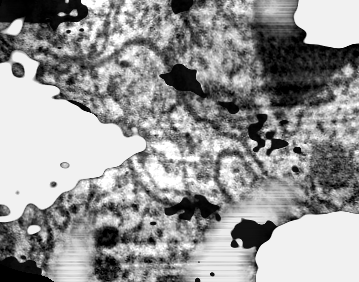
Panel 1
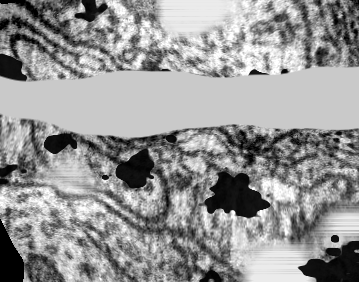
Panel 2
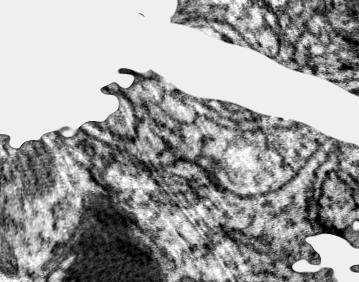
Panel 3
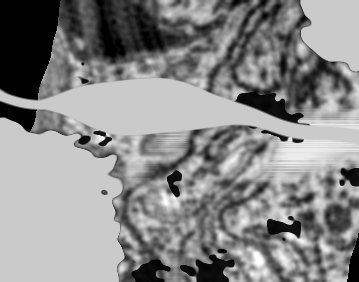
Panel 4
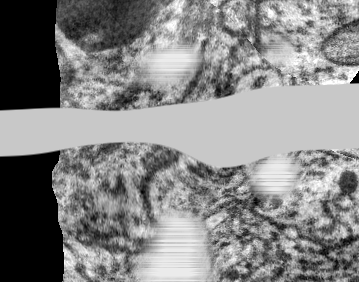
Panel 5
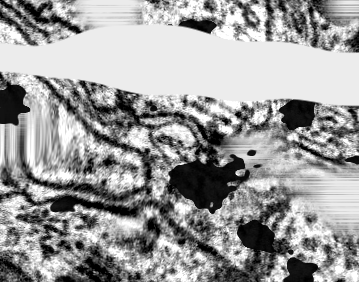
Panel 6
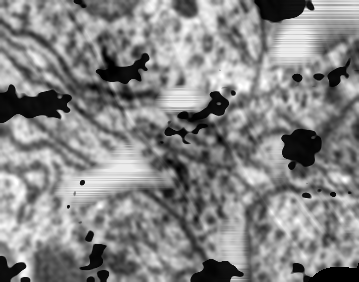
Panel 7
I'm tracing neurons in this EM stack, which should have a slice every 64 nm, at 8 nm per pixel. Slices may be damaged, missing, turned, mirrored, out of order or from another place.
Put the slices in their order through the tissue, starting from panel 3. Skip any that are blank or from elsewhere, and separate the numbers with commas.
3, 4, 1, 5, 2, 6, 7

